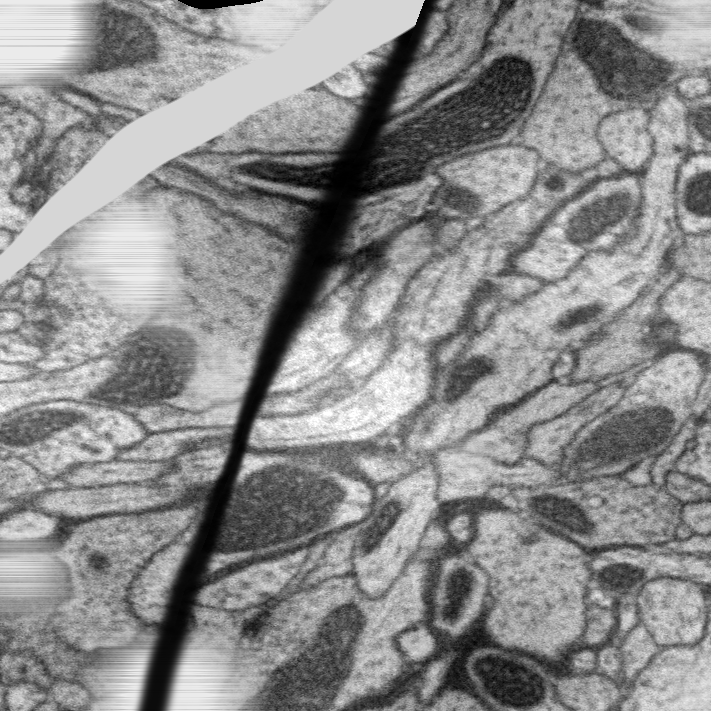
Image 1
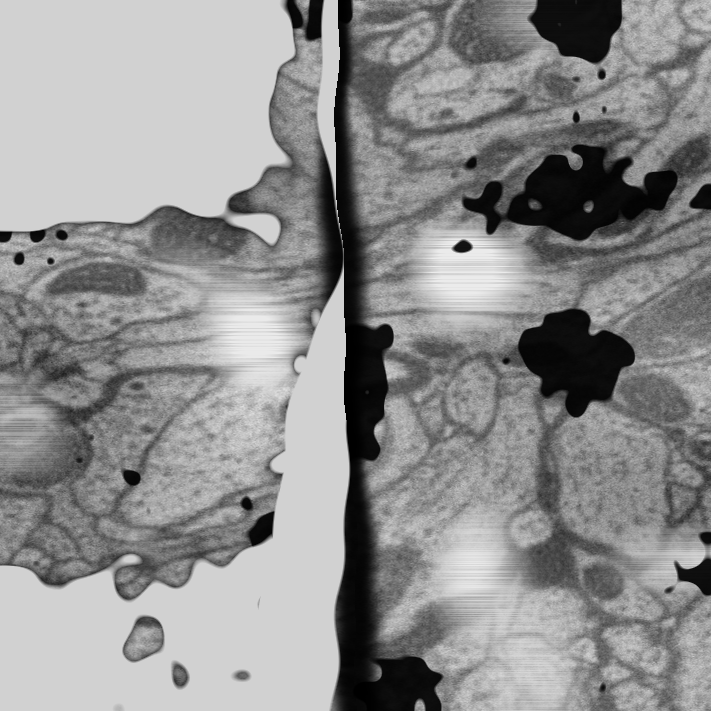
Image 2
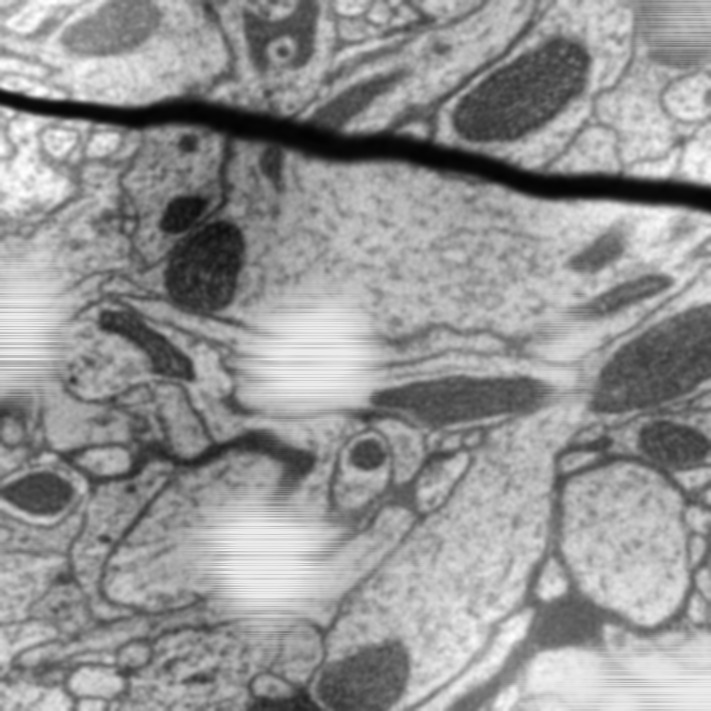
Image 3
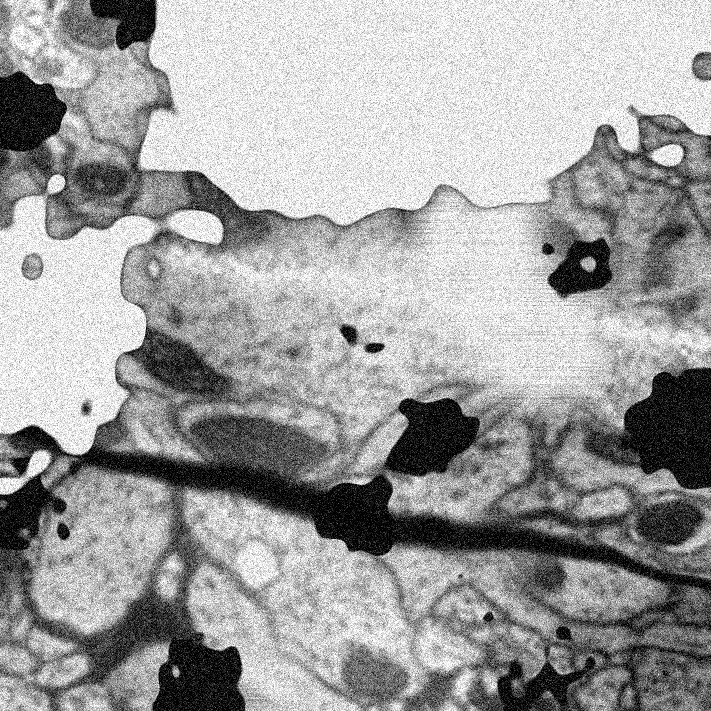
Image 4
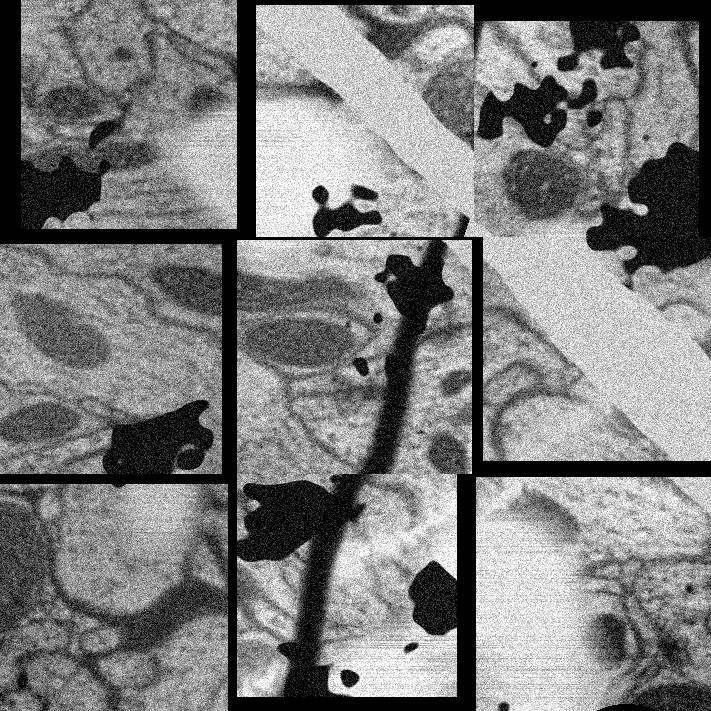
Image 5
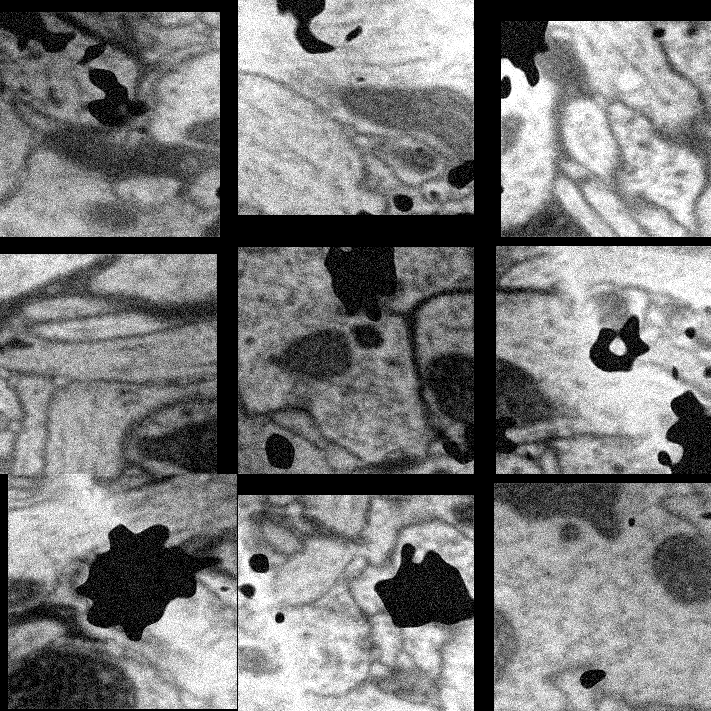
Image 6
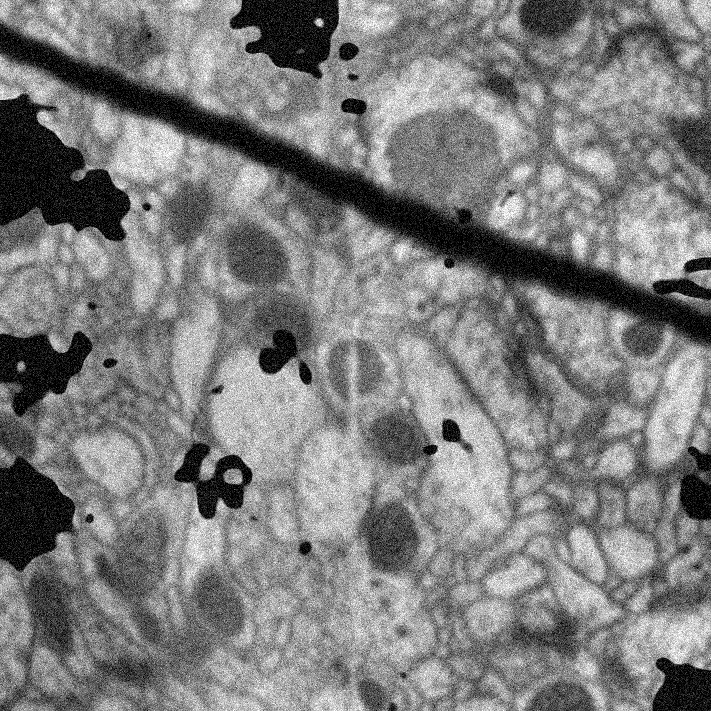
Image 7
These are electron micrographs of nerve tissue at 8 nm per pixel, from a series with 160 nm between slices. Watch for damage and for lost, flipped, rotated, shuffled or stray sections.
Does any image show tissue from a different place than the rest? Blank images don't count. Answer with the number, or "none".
7

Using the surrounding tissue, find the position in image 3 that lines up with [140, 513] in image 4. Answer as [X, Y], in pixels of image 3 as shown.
[598, 533]

